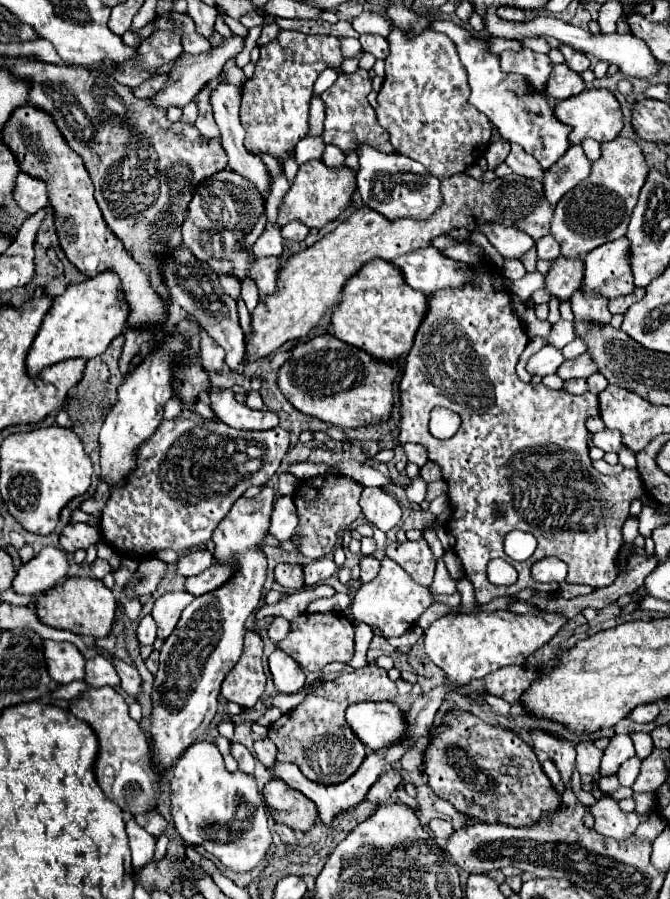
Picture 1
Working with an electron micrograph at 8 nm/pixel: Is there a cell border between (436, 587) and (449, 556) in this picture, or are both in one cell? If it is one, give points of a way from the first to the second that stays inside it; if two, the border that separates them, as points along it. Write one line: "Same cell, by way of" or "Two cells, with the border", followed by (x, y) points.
Two cells, with the border (443, 558), (450, 576), (453, 579), (459, 580)

